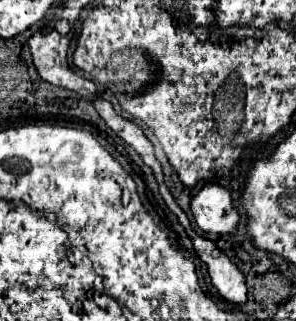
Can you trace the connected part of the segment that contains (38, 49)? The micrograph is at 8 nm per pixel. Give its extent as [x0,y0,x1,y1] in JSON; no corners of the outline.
[28,27,96,98]

